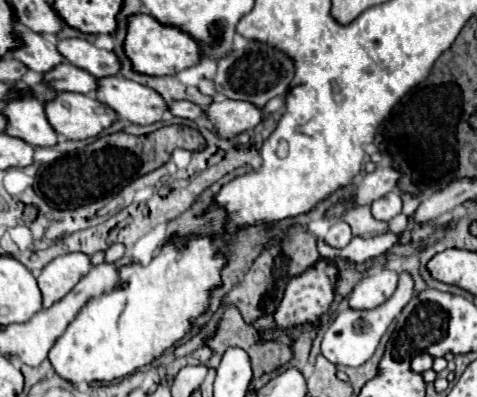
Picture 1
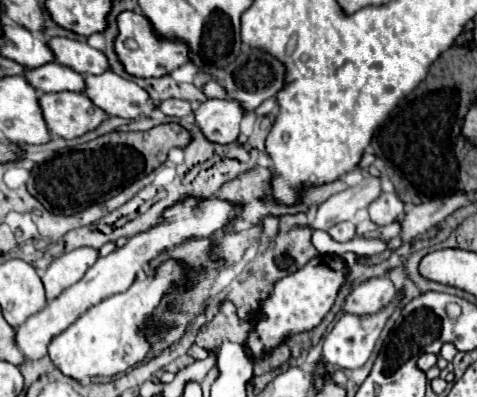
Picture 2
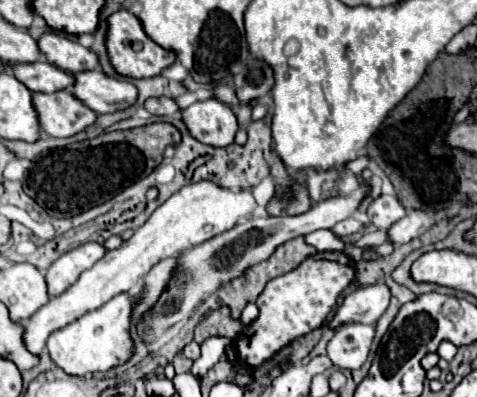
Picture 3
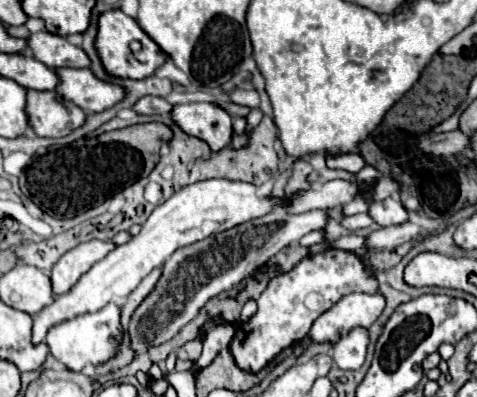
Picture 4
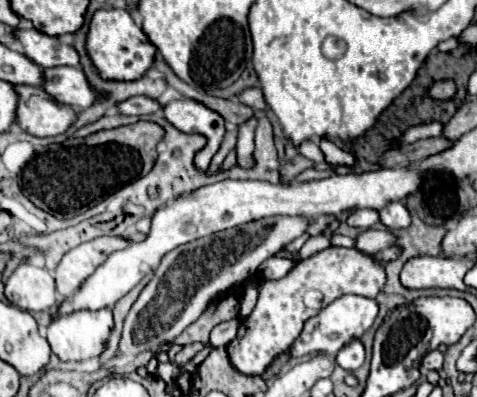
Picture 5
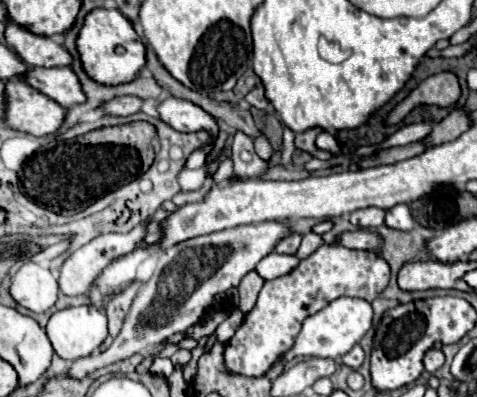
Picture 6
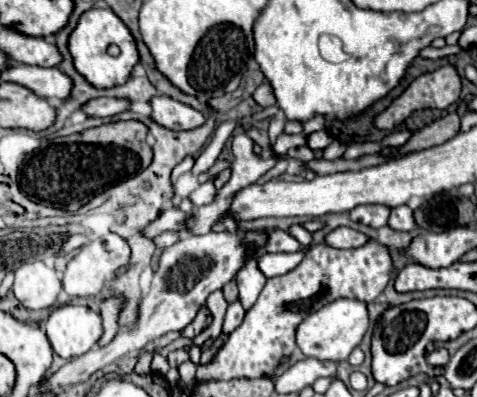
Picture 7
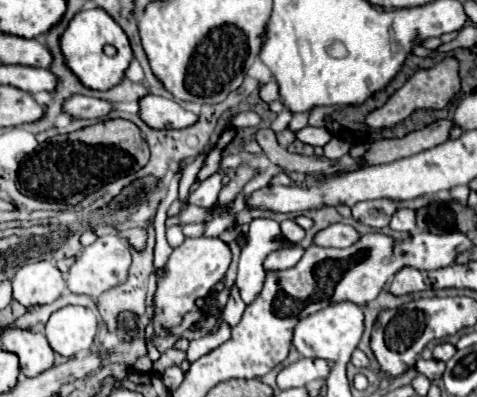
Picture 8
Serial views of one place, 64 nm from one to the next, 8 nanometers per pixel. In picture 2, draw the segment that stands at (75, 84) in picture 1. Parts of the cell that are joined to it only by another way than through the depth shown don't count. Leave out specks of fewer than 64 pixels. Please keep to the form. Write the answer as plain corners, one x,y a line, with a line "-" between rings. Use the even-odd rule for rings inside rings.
42,64
40,68
24,70
24,78
38,90
38,92
62,92
62,90
72,90
72,92
82,92
84,90
84,76
58,64

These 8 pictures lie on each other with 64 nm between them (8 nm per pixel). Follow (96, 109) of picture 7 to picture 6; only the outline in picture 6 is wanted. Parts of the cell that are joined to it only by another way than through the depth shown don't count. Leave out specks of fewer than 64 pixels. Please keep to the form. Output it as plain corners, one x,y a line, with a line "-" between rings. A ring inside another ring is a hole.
120,96
120,98
112,98
108,102
102,104
102,110
110,116
128,116
138,112
142,106
142,100
136,96

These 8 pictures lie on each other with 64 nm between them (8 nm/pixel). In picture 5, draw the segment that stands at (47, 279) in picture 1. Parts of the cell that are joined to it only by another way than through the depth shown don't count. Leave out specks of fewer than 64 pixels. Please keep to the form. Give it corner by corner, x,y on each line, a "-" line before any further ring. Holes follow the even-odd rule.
100,236
70,250
56,268
56,290
60,296
72,296
80,284
116,250
124,250
132,244
122,236

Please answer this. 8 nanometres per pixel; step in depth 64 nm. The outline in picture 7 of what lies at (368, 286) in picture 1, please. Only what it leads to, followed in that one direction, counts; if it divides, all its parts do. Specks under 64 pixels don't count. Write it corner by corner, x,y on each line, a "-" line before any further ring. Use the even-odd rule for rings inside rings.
340,298
324,308
316,310
314,314
306,316
296,330
296,344
302,350
304,356
314,356
318,360
332,360
332,362
344,362
348,360
350,352
362,342
362,336
368,328
368,308
360,300
348,300

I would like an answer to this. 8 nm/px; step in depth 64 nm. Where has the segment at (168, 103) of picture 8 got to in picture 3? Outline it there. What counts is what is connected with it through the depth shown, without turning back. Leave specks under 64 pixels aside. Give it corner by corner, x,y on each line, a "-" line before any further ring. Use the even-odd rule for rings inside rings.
214,98
182,108
182,120
196,140
214,148
230,146
238,130
232,108

